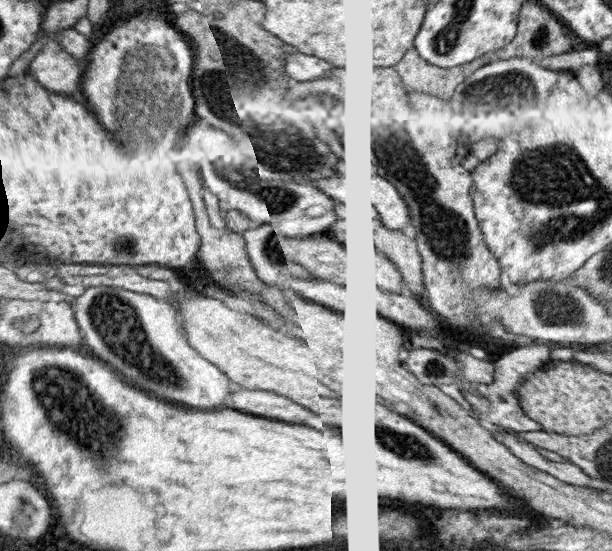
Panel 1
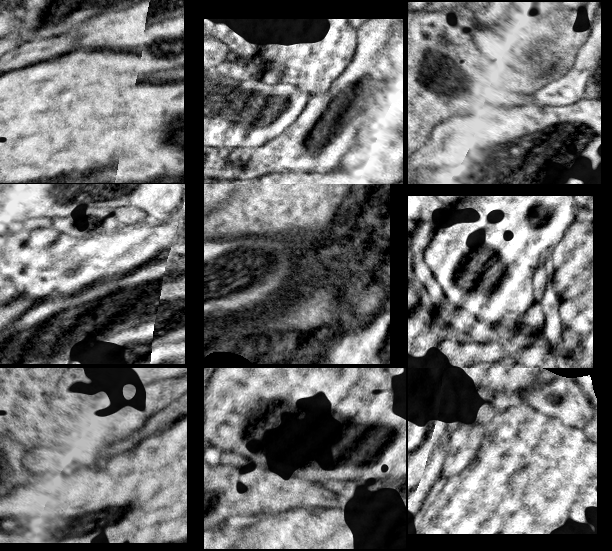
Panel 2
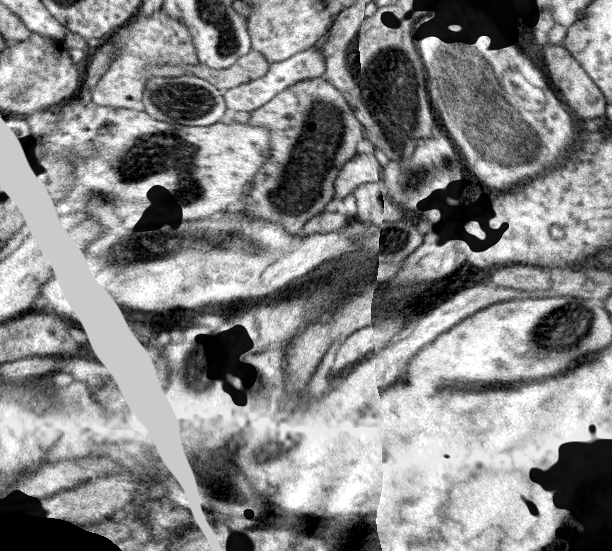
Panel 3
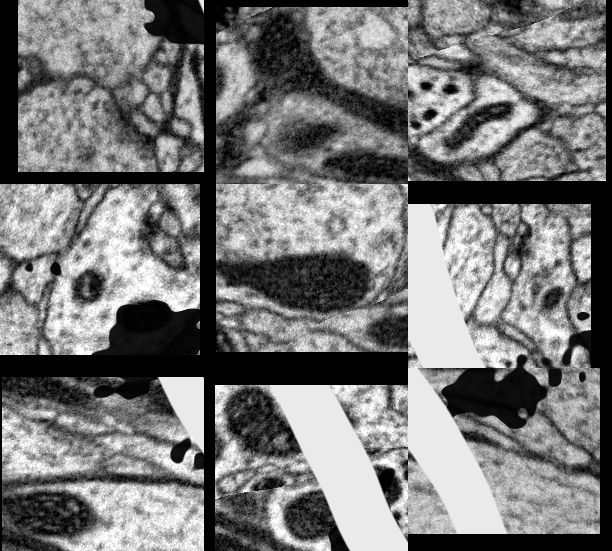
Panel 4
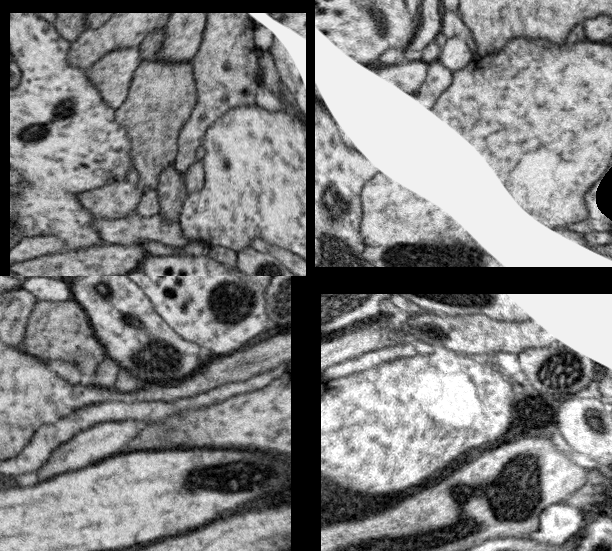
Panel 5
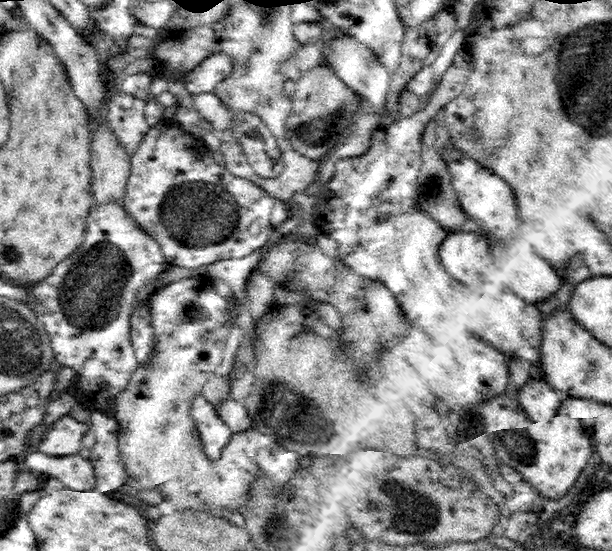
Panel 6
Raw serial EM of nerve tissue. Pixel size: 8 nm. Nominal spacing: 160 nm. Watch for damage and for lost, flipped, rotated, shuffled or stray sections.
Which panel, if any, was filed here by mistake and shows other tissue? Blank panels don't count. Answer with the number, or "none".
6

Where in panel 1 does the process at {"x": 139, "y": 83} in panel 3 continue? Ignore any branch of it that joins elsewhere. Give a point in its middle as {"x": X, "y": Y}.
{"x": 568, "y": 95}

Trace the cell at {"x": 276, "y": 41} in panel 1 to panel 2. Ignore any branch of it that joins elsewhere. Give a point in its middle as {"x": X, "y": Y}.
{"x": 524, "y": 54}

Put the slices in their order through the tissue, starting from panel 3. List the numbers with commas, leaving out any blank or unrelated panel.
3, 1, 2, 4, 5

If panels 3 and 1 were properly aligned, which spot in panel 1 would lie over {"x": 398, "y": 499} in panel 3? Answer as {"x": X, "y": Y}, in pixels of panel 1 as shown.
{"x": 189, "y": 491}

